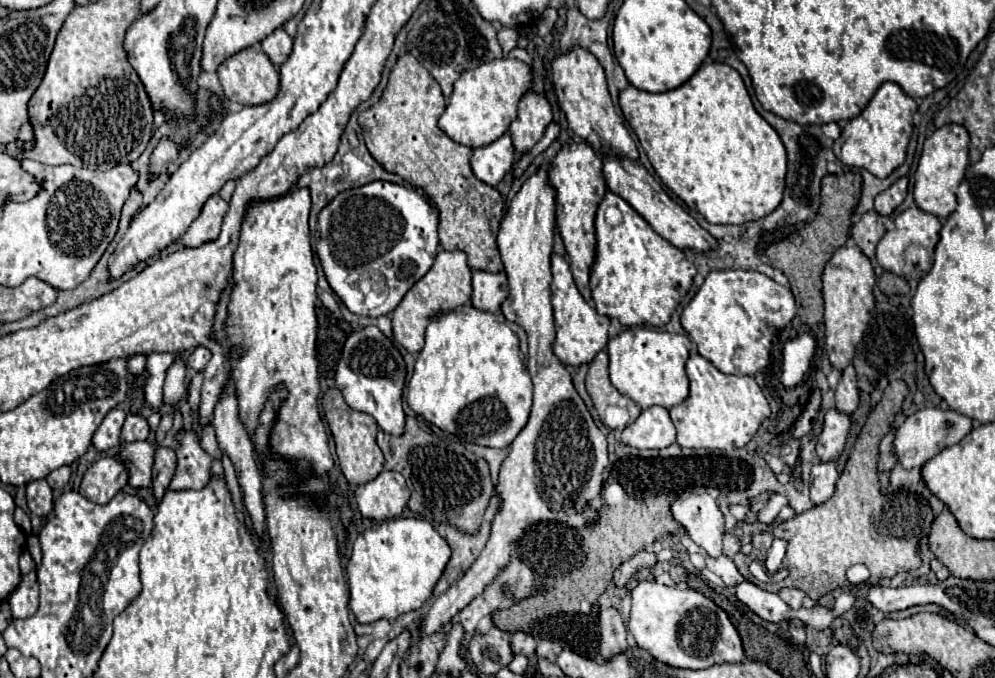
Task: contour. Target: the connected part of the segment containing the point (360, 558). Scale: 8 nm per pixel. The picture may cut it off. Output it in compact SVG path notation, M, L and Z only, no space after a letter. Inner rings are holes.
M416 516L384 520L380 528L362 532L352 548L350 562L346 566L350 586L350 610L360 624L386 618L394 622L400 614L422 608L432 596L452 548L434 530L434 526Z

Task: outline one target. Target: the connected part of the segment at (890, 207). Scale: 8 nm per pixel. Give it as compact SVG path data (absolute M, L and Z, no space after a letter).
M900 178L896 184L892 184L890 188L886 188L876 196L874 210L880 216L890 216L906 198L906 190L908 190L908 178Z

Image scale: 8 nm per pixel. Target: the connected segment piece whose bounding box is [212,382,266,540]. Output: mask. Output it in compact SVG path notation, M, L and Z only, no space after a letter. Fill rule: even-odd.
M230 382L226 384L226 390L222 392L222 398L214 410L214 420L212 420L212 426L216 430L216 440L218 440L218 446L224 454L228 454L228 458L232 460L234 468L236 468L236 476L238 476L238 482L240 482L240 488L244 492L244 506L250 514L250 520L252 520L252 528L256 530L258 538L262 540L264 538L264 532L266 532L266 514L264 514L264 494L260 494L260 472L256 470L256 454L254 454L254 446L252 446L252 440L238 416L238 402L236 402L236 396L232 394L232 386Z

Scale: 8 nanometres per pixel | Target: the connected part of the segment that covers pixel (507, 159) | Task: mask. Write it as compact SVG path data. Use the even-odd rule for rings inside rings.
M502 134L488 146L474 148L472 170L482 182L496 186L514 164L514 146L510 134Z

